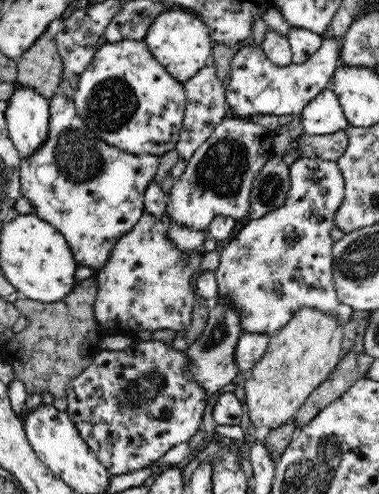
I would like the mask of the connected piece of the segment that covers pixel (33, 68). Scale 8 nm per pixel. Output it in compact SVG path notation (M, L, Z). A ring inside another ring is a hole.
M49 27L18 59L16 83L30 86L47 100L59 89L63 75L63 62L55 31Z

